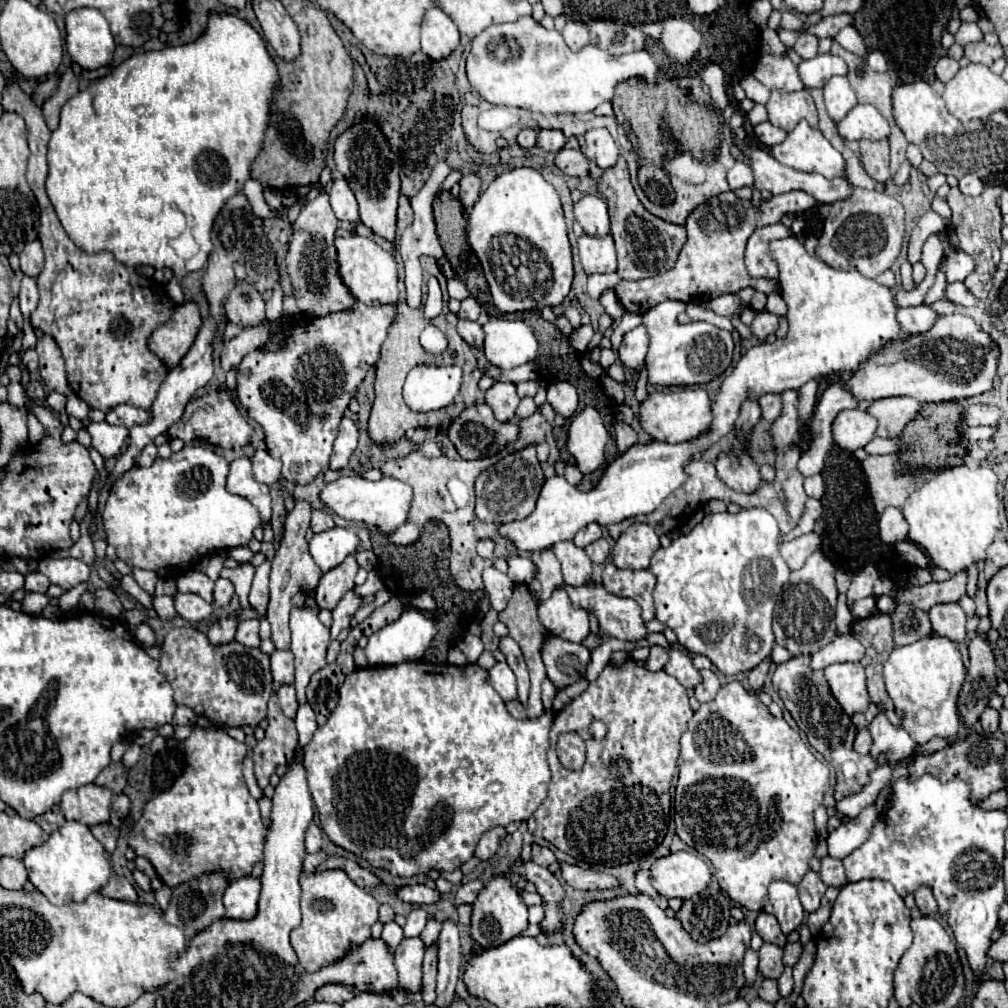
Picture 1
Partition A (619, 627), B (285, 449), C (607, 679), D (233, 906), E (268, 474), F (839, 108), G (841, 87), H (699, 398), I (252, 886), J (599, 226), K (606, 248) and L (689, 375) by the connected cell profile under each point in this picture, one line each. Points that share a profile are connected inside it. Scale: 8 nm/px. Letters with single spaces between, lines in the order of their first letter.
A
B
C
D I
E
F G
H
J
K
L

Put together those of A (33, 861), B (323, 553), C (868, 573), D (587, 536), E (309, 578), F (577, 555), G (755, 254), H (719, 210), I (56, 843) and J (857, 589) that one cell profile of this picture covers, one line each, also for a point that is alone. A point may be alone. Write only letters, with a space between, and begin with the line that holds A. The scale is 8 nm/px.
A I
B
C J
D
E
F
G
H

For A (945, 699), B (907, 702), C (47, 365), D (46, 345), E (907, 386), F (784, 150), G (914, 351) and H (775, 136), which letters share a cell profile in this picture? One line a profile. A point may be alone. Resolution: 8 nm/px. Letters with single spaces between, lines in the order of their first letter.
A B
C D
E G
F
H

